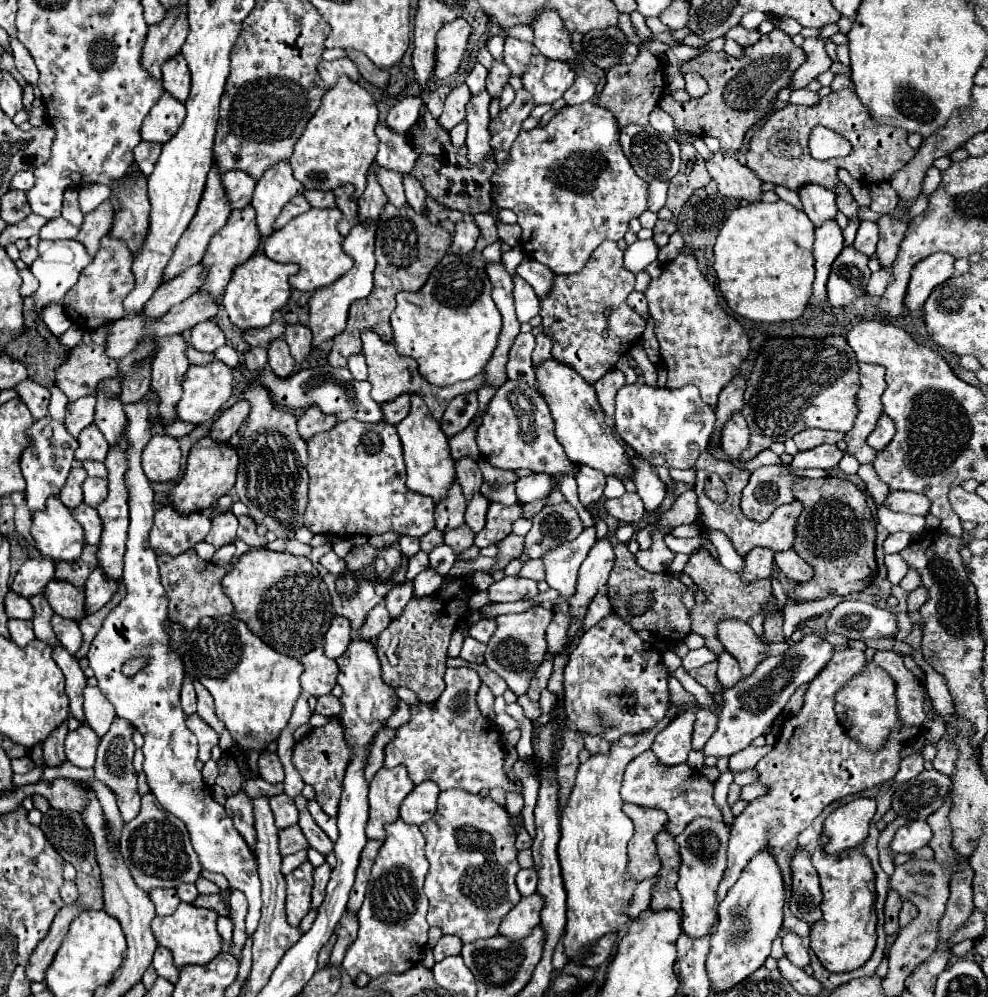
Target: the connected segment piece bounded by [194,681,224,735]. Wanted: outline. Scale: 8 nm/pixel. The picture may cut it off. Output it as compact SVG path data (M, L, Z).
M194 681L194 687L196 687L196 695L198 695L198 717L204 721L204 723L208 723L218 735L222 735L224 733L224 723L216 717L216 713L214 713L214 703L212 703L212 695L208 693L208 689L204 687L204 685L200 685L200 683L196 683Z

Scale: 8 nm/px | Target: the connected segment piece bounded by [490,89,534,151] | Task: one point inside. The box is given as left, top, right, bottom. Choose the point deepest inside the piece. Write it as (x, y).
(505, 129)

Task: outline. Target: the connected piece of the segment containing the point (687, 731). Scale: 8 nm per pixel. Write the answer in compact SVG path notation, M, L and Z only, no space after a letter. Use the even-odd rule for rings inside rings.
M682 711L676 715L676 719L670 719L670 723L654 737L652 751L662 765L672 767L688 761L688 753L692 751L692 729L694 713Z

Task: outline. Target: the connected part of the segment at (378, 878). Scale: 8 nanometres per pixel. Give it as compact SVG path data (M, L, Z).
M402 819L396 823L390 823L386 827L386 841L376 857L376 863L372 867L372 875L366 889L366 899L358 911L358 937L352 943L352 947L346 951L342 967L346 973L356 979L360 973L366 973L370 979L376 979L384 973L404 973L420 963L420 955L426 945L428 937L428 923L426 923L426 911L428 911L428 899L424 893L424 877L428 873L428 859L424 855L424 835L418 827L406 825Z

